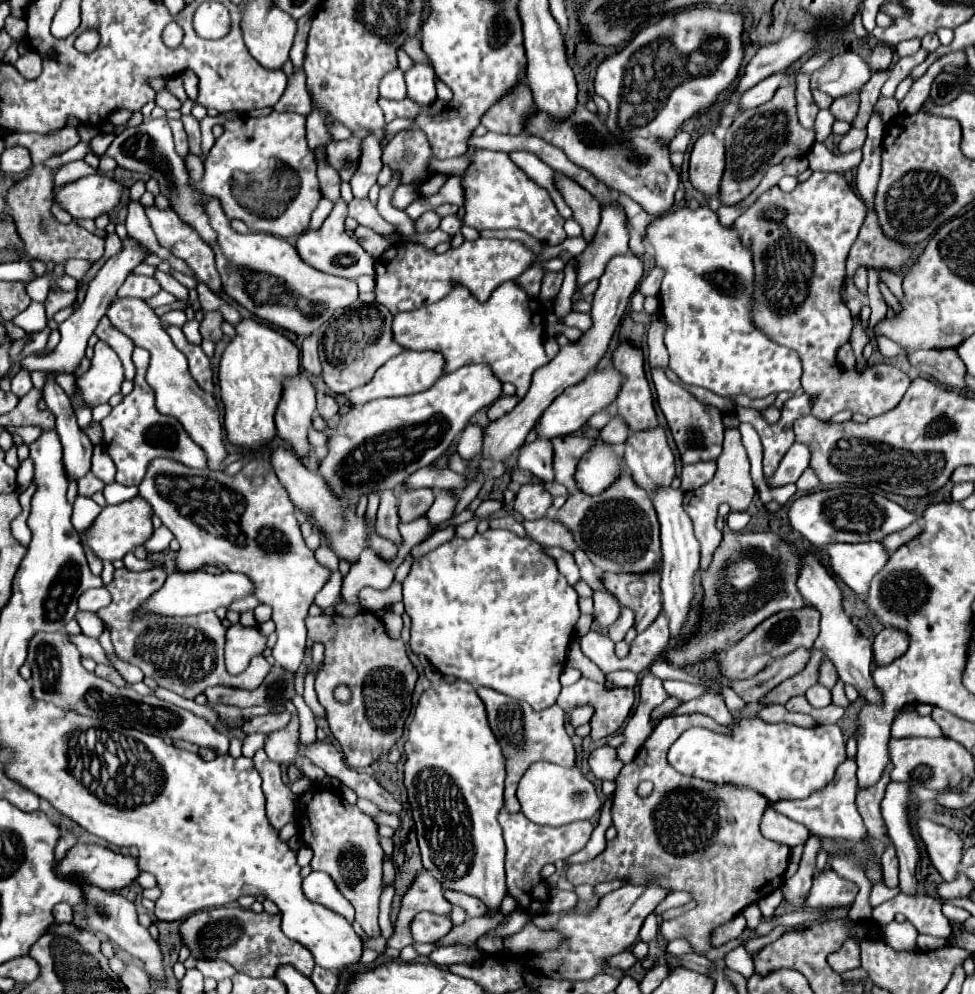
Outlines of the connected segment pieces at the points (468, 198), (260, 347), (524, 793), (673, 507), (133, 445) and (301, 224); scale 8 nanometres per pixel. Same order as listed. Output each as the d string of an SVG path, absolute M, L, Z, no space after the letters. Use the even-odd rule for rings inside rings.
M469 147L467 151L467 157L471 161L469 169L461 175L461 179L465 181L465 225L477 229L477 231L483 231L483 229L511 229L511 227L517 227L529 235L533 235L535 239L539 241L547 241L549 245L559 245L567 239L565 235L565 229L563 229L563 223L565 219L557 213L557 207L549 195L549 191L545 187L539 187L533 179L529 179L525 175L525 171L521 171L511 159L507 153L503 151L487 151L487 149L475 149L475 147Z
M243 319L237 325L237 337L231 339L219 363L219 387L221 387L223 405L225 405L223 425L225 425L229 443L243 447L243 449L257 451L275 439L277 433L275 433L273 415L275 415L275 409L283 393L283 379L297 377L297 373L299 373L299 349L287 337L283 337L279 331L269 329L267 325L255 319Z
M533 763L527 773L521 777L517 787L517 799L521 803L521 811L527 819L537 825L565 825L579 819L591 819L601 811L605 797L597 795L591 781L583 777L579 767L561 767L555 763Z
M661 489L661 493L653 495L655 511L661 523L661 593L663 593L663 609L669 613L669 629L671 635L677 637L691 605L693 597L693 575L699 567L699 545L693 535L693 523L683 509L683 491L681 489Z
M137 347L133 353L133 363L137 367L135 389L101 421L101 427L105 431L103 445L117 467L115 481L121 485L139 485L141 477L145 477L149 461L153 461L155 457L173 457L187 467L207 469L205 451L189 437L189 433L179 421L175 421L175 417L161 415L155 407L155 393L145 381L145 373L149 367L149 351Z
M269 113L265 117L233 117L227 119L223 123L223 135L215 141L215 145L211 147L207 159L205 159L205 175L203 181L199 185L201 193L203 193L203 201L217 197L225 209L225 215L229 219L241 219L247 223L247 227L251 231L263 231L263 233L271 233L277 237L297 237L303 231L309 229L309 221L311 221L311 213L315 211L319 199L321 199L321 191L319 191L319 181L317 181L317 163L315 163L315 155L307 145L305 139L305 117L301 117L299 113ZM235 171L241 171L245 175L261 175L261 179L267 175L265 183L261 181L261 187L257 189L249 189L245 187L241 191L241 199L239 199L239 191L235 189Z

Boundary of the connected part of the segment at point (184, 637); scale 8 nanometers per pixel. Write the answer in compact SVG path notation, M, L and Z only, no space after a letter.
M117 569L111 585L107 587L113 595L109 607L101 609L97 617L105 623L111 633L111 643L115 655L131 665L137 665L145 677L153 677L163 683L167 679L167 689L175 689L175 683L191 689L191 697L197 697L207 687L233 685L239 689L255 689L269 673L271 665L265 657L253 657L249 667L239 675L229 675L223 661L225 647L225 625L215 613L199 613L195 617L159 617L143 615L141 605L165 583L167 573L163 569L151 569L145 573L133 573L129 569Z

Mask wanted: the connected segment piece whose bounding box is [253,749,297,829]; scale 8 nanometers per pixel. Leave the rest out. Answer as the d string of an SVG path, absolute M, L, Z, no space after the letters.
M263 749L255 753L253 763L263 779L263 793L267 797L267 819L275 829L281 829L283 825L295 821L297 797L287 785L283 785L279 763L273 763Z

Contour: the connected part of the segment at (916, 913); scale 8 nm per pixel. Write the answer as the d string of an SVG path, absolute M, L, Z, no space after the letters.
M899 893L897 897L881 903L879 907L873 909L873 919L879 921L879 925L887 925L897 913L903 913L919 933L923 935L933 935L933 937L941 937L941 939L949 939L951 937L951 925L947 921L945 915L941 915L941 901L929 895L907 895L907 893Z

